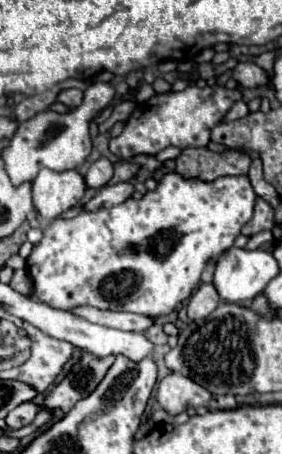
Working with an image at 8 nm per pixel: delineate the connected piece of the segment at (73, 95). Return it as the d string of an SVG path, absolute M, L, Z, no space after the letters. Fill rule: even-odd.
M65 89L65 91L61 91L57 95L57 99L67 107L77 107L81 103L81 99L83 99L83 93L79 89Z

